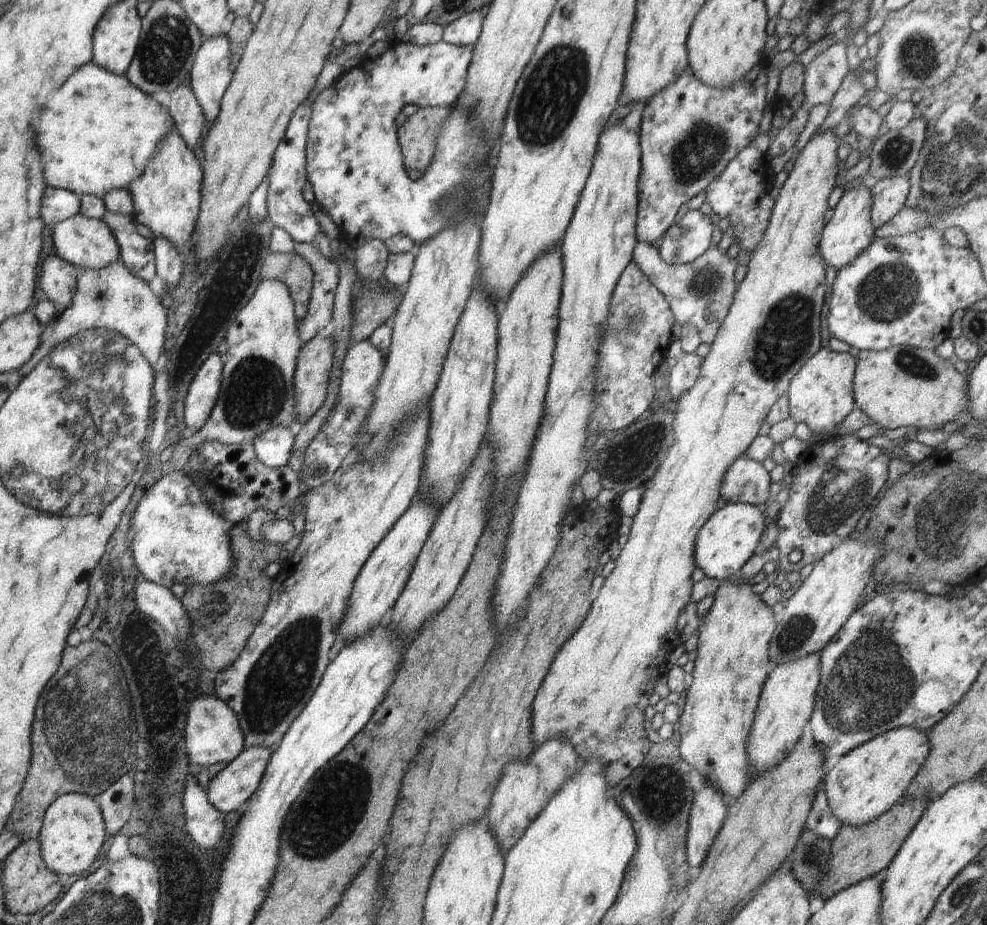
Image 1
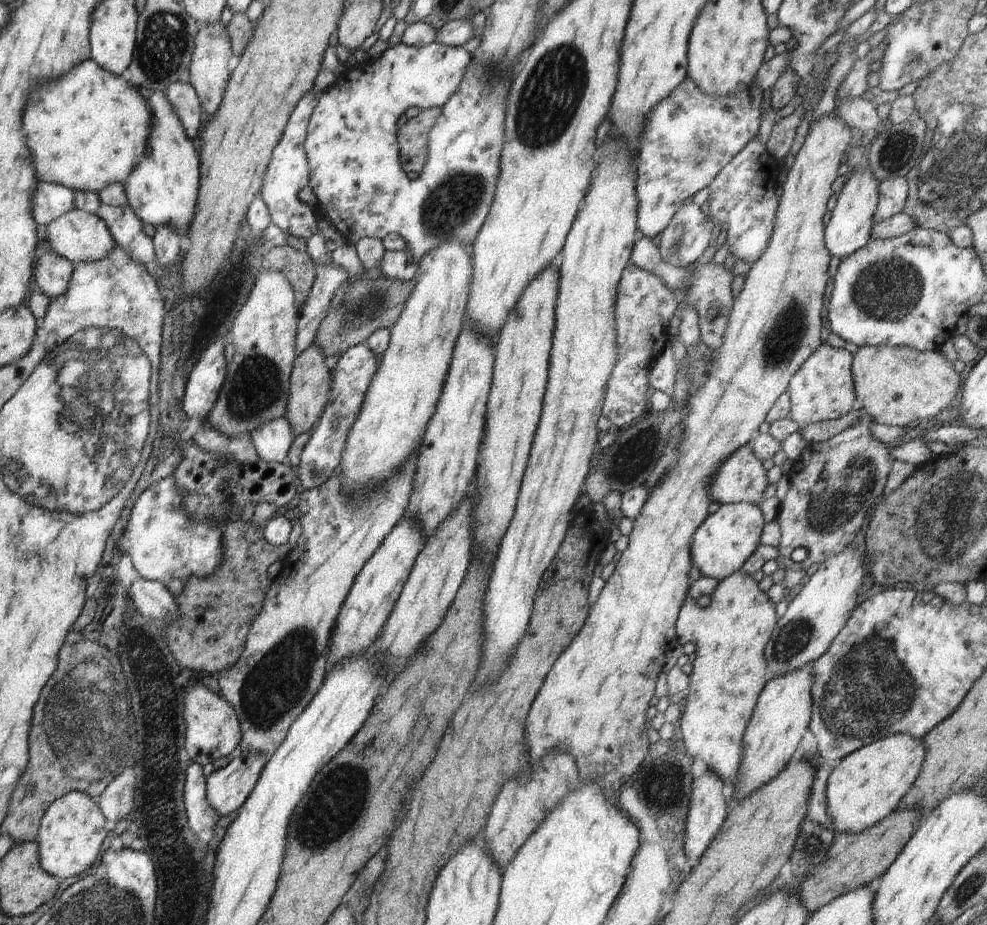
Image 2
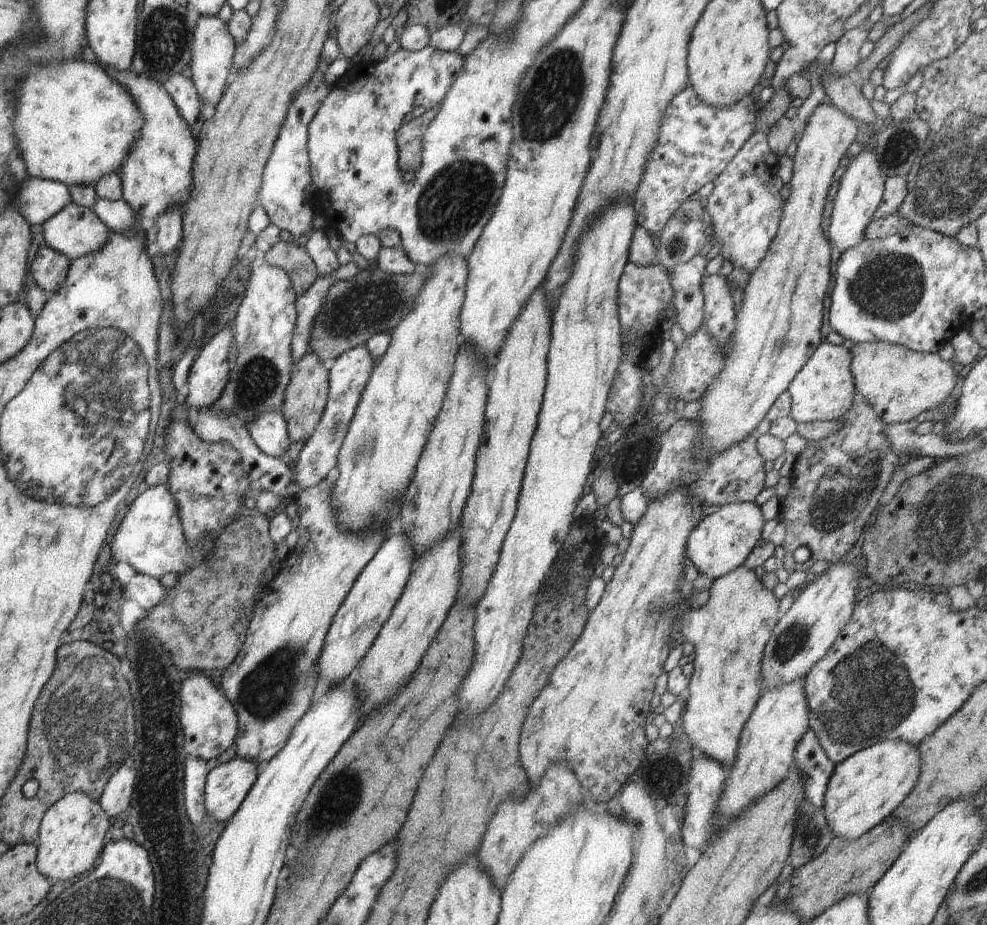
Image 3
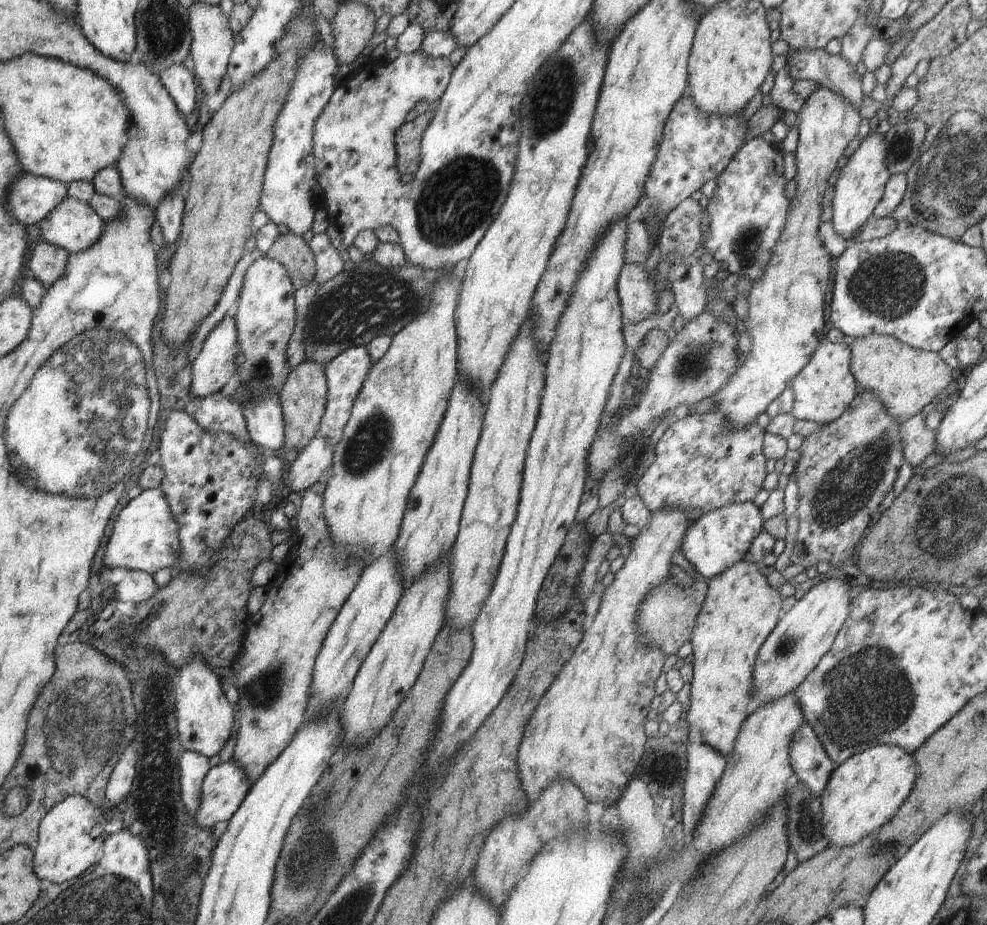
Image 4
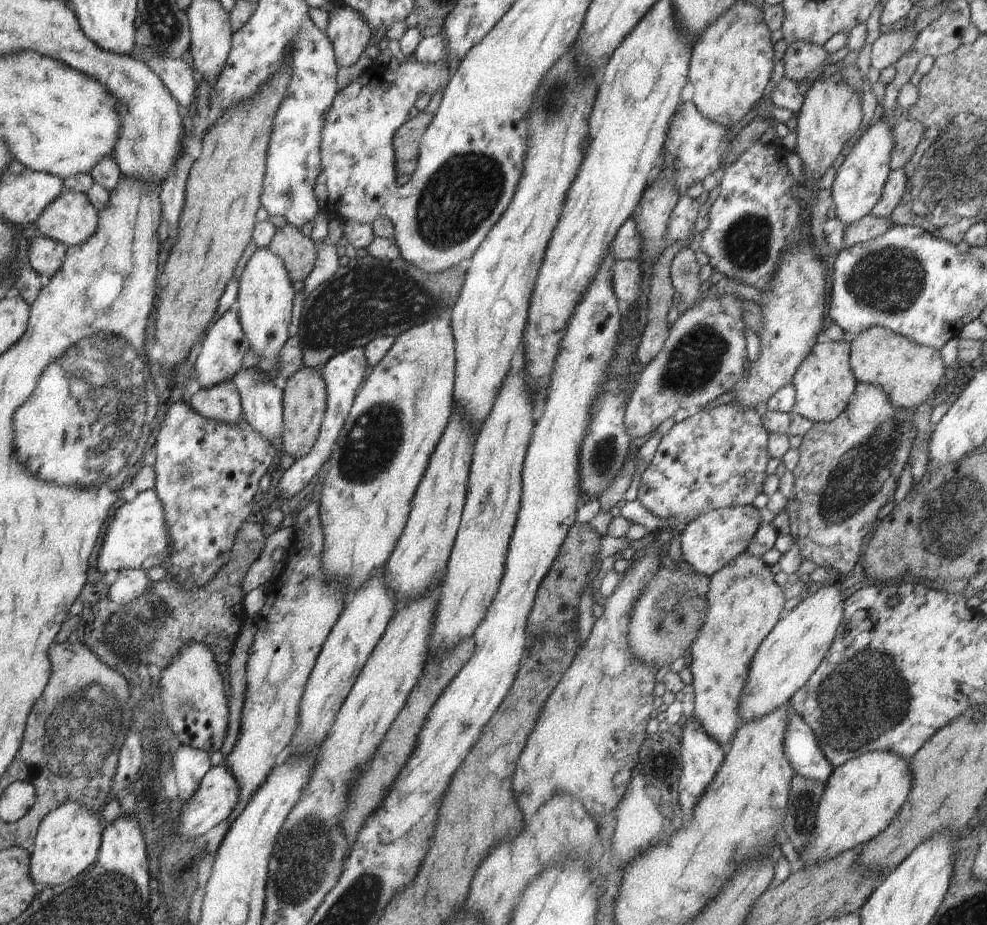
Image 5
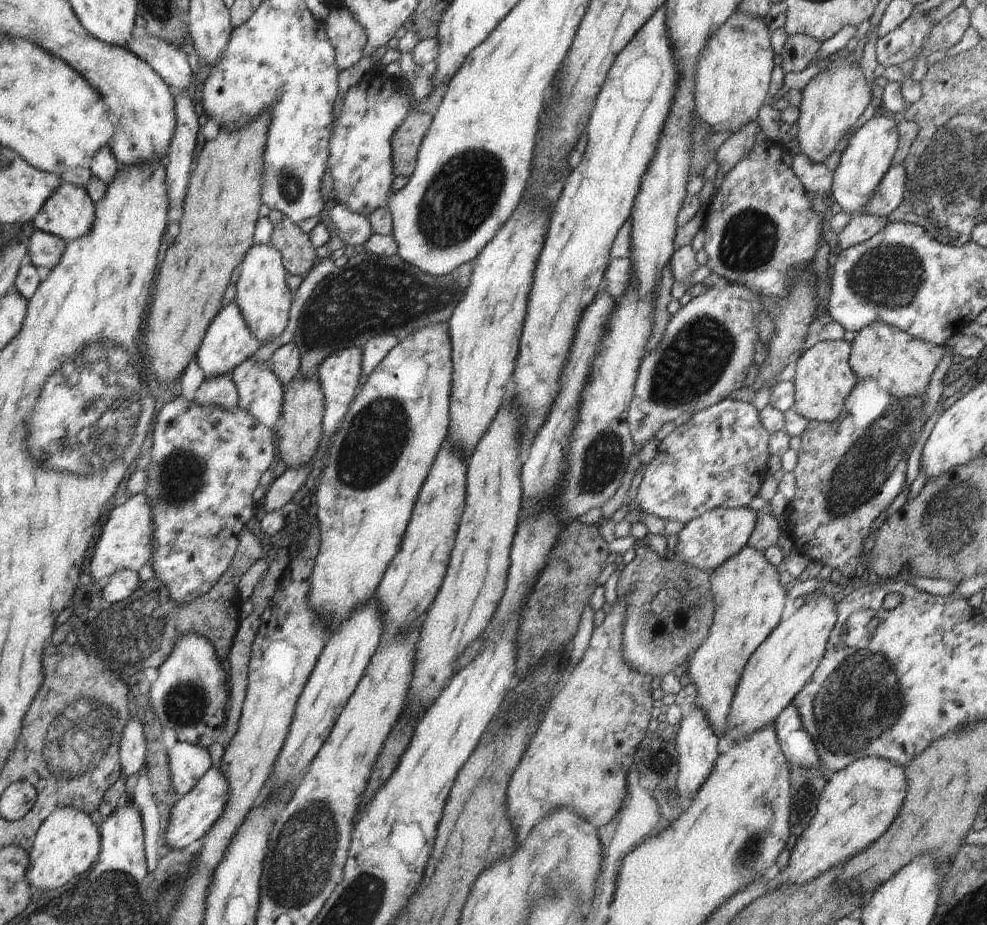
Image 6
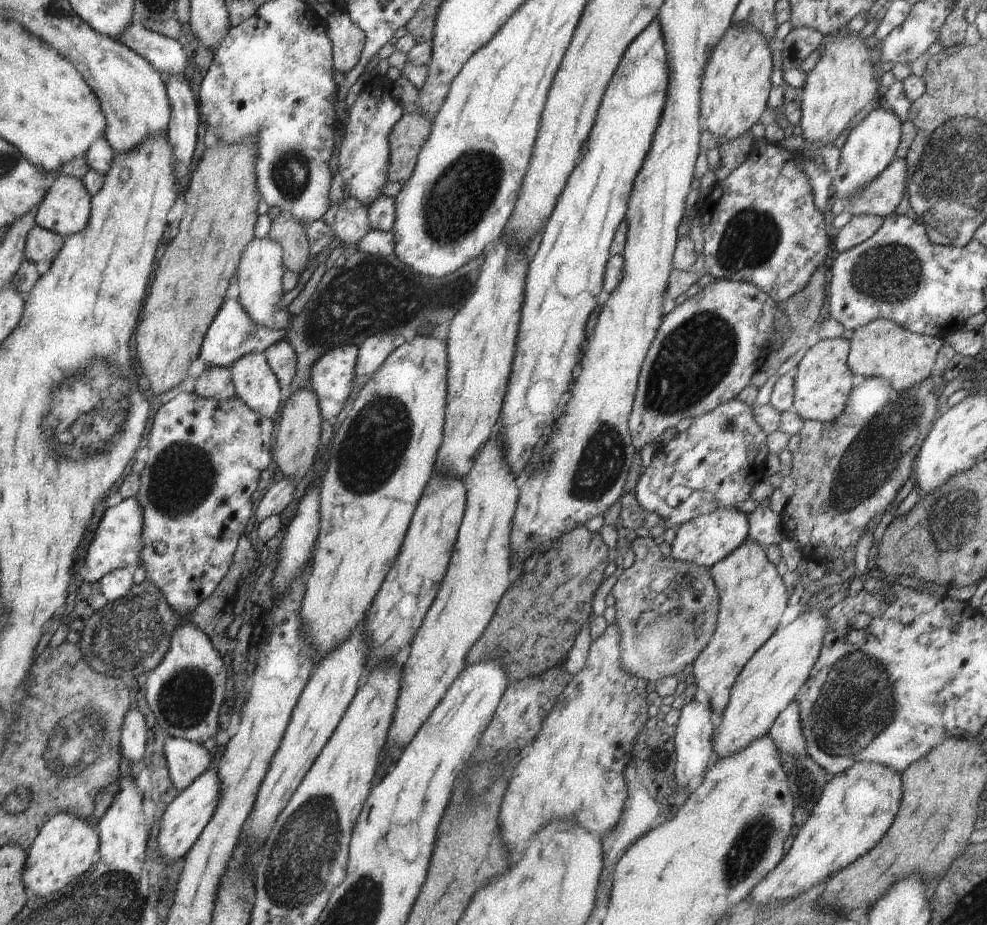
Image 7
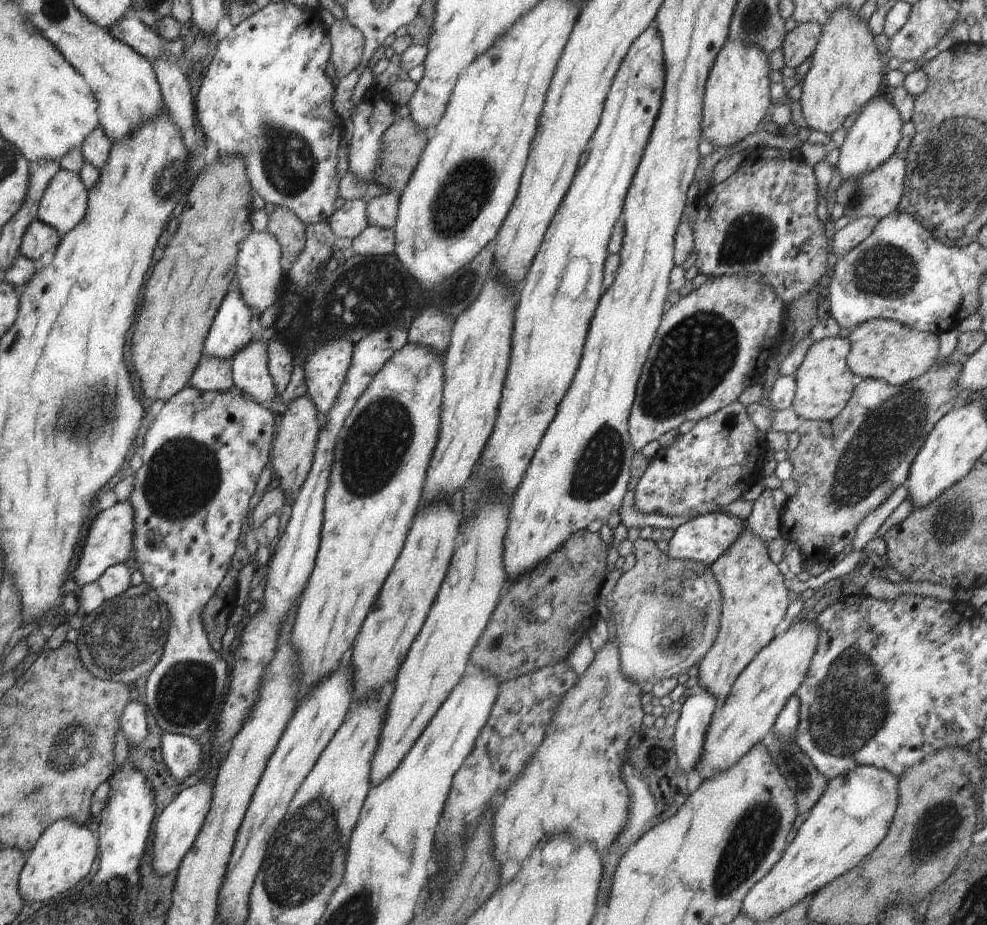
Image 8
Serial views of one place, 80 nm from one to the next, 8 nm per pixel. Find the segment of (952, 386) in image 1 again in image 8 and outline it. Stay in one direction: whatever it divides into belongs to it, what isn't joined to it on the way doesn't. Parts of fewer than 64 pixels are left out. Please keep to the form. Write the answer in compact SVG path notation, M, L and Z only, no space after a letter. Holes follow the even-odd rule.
M872 319L853 326L847 336L851 349L847 356L848 368L858 379L873 378L891 385L903 385L921 377L936 364L939 353L937 334L920 332L888 319Z

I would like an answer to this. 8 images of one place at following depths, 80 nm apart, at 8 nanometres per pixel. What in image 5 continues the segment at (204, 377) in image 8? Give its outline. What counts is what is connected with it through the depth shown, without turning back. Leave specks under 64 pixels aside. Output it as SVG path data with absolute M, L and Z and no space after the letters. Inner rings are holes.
M226 381L207 389L201 388L191 397L189 403L204 418L239 423L244 420L241 398L229 384L230 381Z

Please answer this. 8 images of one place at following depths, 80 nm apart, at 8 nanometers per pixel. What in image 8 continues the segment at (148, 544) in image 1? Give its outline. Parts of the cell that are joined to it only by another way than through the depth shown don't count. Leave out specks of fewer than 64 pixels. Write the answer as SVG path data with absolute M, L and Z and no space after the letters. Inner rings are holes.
M126 501L116 503L110 508L99 512L91 523L85 546L82 548L81 560L73 571L73 579L80 586L96 582L104 571L115 564L128 563L133 549L133 510L131 504Z

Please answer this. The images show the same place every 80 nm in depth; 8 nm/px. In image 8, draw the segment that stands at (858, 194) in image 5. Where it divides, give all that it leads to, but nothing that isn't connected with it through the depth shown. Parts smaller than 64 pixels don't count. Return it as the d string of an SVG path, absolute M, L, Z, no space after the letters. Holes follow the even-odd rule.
M879 94L868 101L849 128L844 144L840 147L841 153L835 172L842 176L842 181L850 177L859 177L860 174L868 173L886 162L900 142L902 127L902 117L888 96Z

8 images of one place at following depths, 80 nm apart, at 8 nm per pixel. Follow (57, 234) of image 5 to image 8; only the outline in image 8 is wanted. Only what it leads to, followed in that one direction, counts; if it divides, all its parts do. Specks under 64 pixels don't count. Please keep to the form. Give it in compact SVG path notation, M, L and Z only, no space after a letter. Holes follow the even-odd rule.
M61 168L52 177L40 199L37 219L63 236L85 217L87 192L77 174Z

